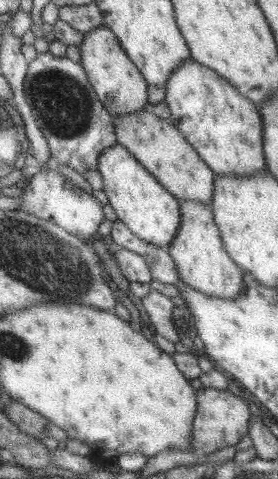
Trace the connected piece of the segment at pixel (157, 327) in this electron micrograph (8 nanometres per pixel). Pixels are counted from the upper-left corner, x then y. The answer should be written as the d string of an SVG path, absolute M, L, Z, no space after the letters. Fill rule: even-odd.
M151 290L141 299L141 305L148 315L148 321L153 326L155 335L164 337L171 343L177 343L180 335L172 320L173 303L170 298Z

